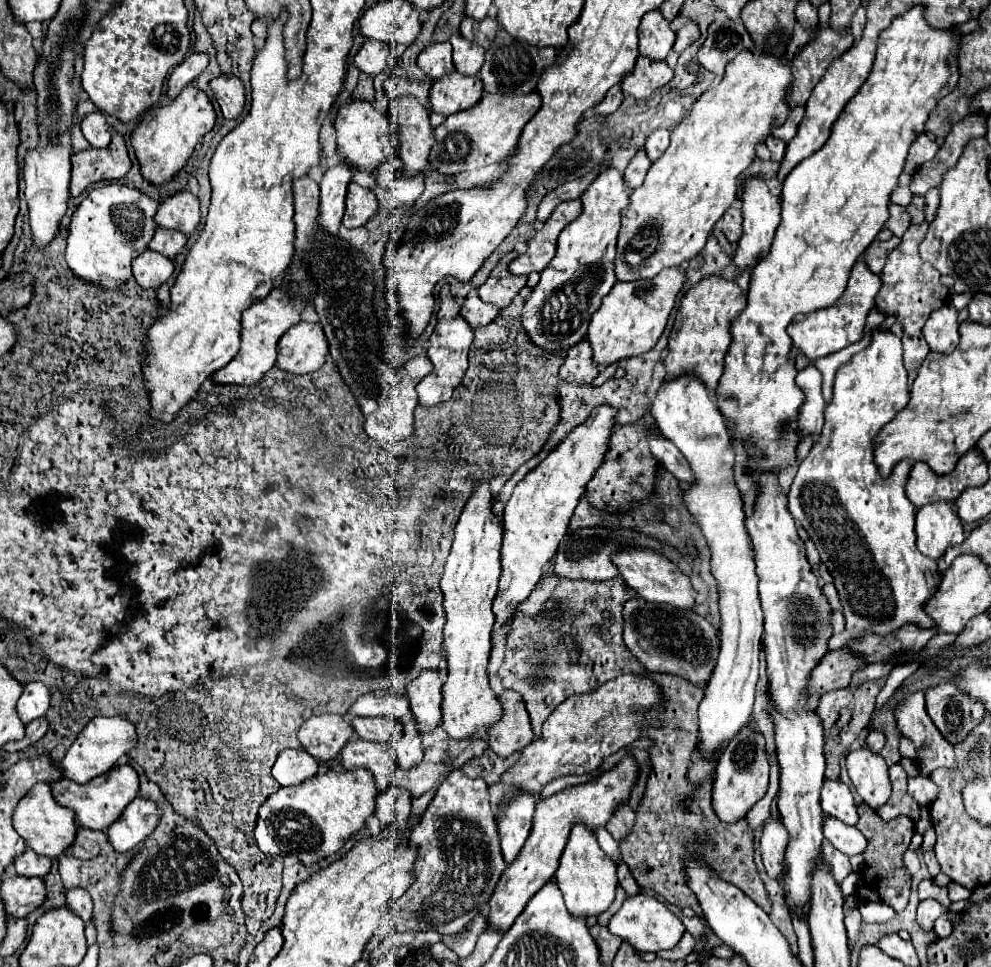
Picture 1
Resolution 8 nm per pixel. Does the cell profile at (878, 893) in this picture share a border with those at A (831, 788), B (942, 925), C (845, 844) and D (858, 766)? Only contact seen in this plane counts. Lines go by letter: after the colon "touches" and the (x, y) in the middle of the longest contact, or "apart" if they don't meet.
A: touches (858, 815)
B: apart
C: touches (863, 836)
D: touches (869, 806)

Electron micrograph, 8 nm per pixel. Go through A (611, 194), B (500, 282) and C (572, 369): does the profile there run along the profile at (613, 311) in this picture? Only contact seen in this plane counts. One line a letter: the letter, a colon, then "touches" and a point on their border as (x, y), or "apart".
A: touches (597, 309)
B: apart
C: touches (591, 353)

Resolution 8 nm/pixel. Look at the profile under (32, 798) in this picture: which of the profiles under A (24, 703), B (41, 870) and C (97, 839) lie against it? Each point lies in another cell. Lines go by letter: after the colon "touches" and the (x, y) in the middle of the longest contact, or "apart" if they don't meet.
A: apart
B: touches (38, 852)
C: touches (73, 839)

